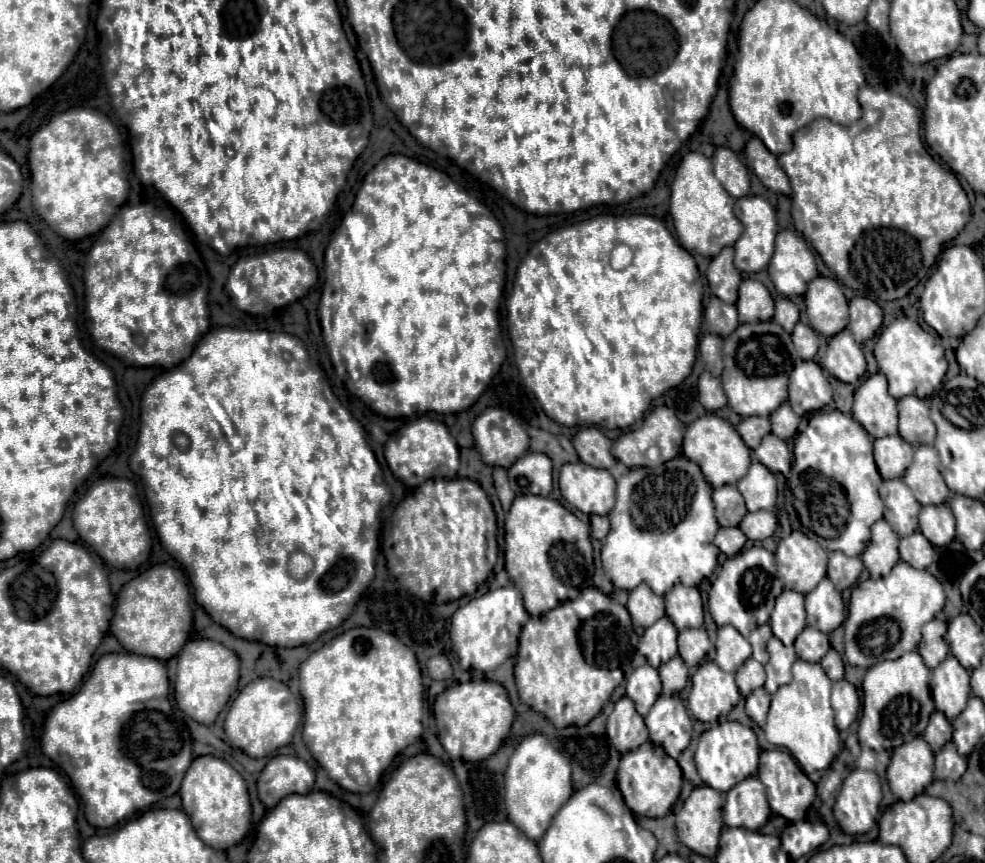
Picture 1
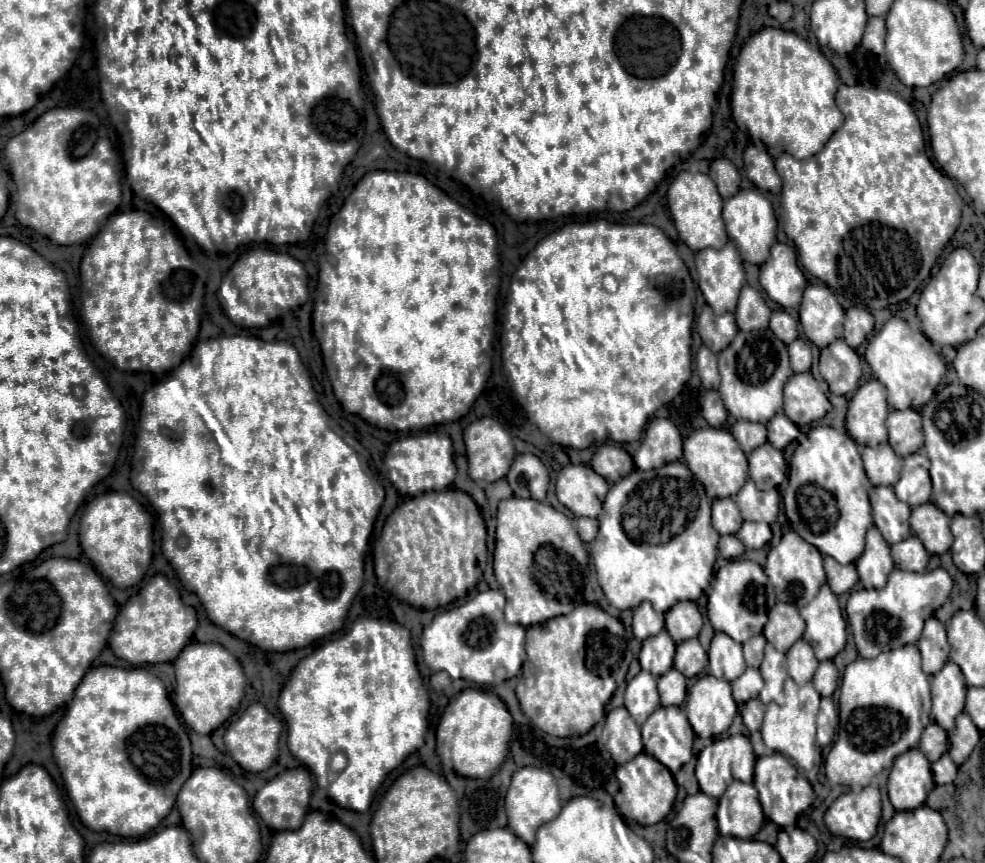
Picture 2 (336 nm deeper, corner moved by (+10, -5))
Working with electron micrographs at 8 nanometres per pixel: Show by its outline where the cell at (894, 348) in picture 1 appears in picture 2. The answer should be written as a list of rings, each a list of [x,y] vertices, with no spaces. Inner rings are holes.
[[[890,318],[868,342],[866,362],[874,376],[886,386],[888,406],[894,410],[920,410],[934,396],[934,390],[946,372],[946,364],[934,350],[932,342],[922,332],[914,332],[902,318]]]

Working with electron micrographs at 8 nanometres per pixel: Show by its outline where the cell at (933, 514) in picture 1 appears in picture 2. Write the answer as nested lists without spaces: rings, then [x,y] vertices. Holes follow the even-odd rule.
[[[932,502],[912,508],[910,516],[912,534],[924,542],[930,554],[944,554],[952,546],[950,518]]]

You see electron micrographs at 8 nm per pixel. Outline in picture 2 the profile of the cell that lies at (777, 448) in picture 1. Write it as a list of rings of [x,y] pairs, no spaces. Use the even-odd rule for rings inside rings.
[[[762,444],[752,454],[748,454],[750,464],[750,478],[760,486],[760,490],[776,488],[786,478],[786,462],[780,450],[776,450],[772,444]]]

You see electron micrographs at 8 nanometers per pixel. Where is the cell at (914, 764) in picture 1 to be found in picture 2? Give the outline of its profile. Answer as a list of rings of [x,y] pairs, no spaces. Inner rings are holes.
[[[912,748],[892,764],[888,776],[888,796],[896,810],[914,810],[926,802],[928,792],[934,788],[930,762]]]

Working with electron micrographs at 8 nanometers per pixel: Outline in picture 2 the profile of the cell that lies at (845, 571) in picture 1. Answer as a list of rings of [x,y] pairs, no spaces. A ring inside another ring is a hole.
[[[824,556],[824,568],[826,568],[826,576],[828,576],[828,586],[832,588],[834,594],[844,594],[850,592],[854,588],[854,584],[858,582],[858,574],[854,564],[838,564],[834,558]]]

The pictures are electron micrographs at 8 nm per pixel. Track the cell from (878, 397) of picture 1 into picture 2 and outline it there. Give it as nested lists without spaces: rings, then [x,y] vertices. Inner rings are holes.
[[[868,380],[856,390],[850,400],[846,414],[846,430],[862,448],[878,446],[880,442],[888,440],[886,416],[886,390],[878,380]]]

